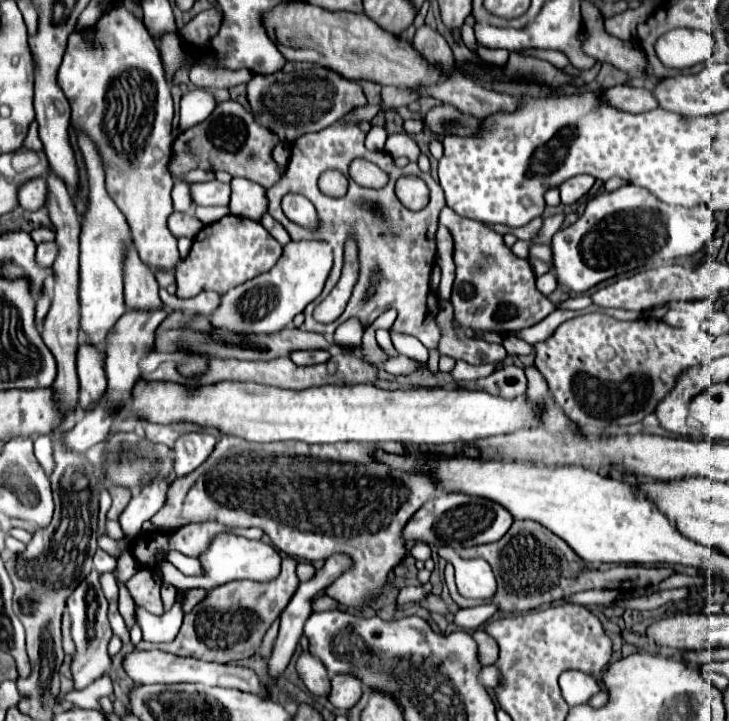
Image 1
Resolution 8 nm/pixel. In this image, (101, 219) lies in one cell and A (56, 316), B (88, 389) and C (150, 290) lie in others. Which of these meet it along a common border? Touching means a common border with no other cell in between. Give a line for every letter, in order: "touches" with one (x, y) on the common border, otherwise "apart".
A: touches (79, 275)
B: touches (91, 343)
C: touches (122, 276)

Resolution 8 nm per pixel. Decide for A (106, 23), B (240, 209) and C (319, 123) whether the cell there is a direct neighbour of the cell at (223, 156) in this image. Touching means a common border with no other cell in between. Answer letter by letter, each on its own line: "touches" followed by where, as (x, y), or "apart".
A: touches (168, 160)
B: touches (251, 180)
C: touches (261, 124)

